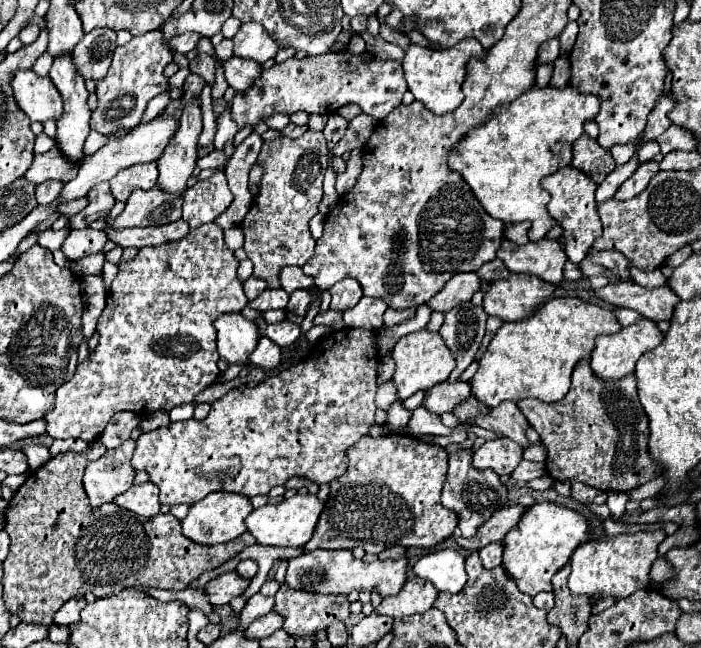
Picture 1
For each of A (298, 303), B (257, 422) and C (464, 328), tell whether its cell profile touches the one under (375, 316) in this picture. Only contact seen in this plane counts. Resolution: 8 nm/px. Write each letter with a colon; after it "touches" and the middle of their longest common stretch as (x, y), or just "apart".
A: apart
B: touches (360, 328)
C: apart

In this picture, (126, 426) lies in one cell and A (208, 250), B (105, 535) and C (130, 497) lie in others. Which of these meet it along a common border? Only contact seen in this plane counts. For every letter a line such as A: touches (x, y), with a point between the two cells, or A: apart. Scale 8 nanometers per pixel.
A: touches (118, 412)
B: touches (103, 444)
C: apart

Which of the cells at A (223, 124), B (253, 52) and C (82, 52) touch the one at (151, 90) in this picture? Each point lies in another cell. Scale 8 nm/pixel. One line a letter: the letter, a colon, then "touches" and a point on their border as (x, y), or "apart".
A: apart
B: apart
C: touches (109, 66)

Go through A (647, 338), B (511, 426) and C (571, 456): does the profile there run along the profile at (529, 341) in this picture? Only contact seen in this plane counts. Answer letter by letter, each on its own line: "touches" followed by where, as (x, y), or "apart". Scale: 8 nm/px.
A: touches (602, 334)
B: touches (507, 400)
C: touches (564, 395)

